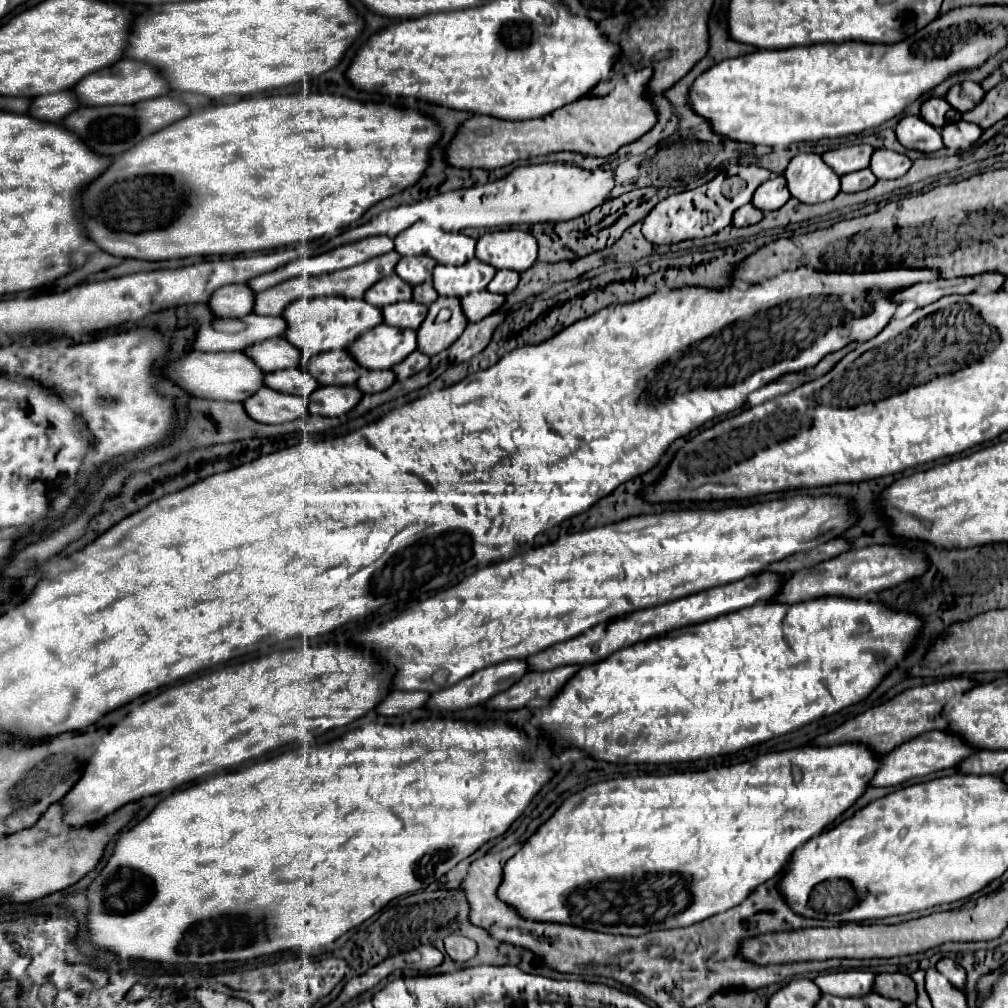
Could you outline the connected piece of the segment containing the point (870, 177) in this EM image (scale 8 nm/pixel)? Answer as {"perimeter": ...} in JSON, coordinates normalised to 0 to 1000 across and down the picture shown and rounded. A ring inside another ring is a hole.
{"perimeter":[[[861,167],[845,171],[845,173],[839,173],[839,175],[835,175],[835,190],[853,190],[853,188],[859,188],[859,187],[867,185],[869,179],[871,177]]]}

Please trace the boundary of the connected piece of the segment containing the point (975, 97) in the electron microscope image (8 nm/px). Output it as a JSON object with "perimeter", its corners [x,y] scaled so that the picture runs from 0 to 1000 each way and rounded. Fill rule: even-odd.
{"perimeter":[[[956,81],[954,85],[946,85],[946,87],[940,91],[938,99],[940,99],[940,103],[944,103],[950,111],[960,111],[960,109],[968,107],[968,105],[974,101],[976,93],[978,93],[978,91],[974,89],[972,83]]]}

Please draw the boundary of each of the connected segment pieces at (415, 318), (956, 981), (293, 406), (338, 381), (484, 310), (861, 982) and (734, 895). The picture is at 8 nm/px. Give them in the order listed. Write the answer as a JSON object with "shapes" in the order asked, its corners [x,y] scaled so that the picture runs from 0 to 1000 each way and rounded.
{"shapes":[[[[411,298],[387,302],[387,304],[379,306],[379,313],[381,313],[383,321],[393,323],[393,325],[409,325],[409,327],[413,327],[419,321],[419,317],[423,315],[423,310],[425,310],[425,306]]],[[[935,950],[935,952],[929,956],[929,960],[931,960],[933,966],[937,966],[937,968],[942,972],[942,976],[944,976],[946,980],[952,980],[952,982],[956,984],[956,978],[958,978],[958,962],[956,962],[950,954],[946,954],[946,952],[942,952],[942,950]]],[[[258,385],[248,397],[242,399],[246,413],[260,421],[282,421],[306,411],[306,399],[294,391],[272,389],[270,385]]],[[[345,347],[339,349],[319,349],[313,353],[308,353],[302,359],[302,367],[308,369],[319,383],[331,381],[331,383],[349,383],[355,379],[359,365],[349,355]]],[[[478,288],[478,290],[472,290],[472,292],[460,294],[458,296],[458,306],[460,306],[462,315],[466,319],[470,319],[470,317],[478,317],[478,315],[490,312],[492,308],[496,308],[500,298],[502,296],[498,292],[488,292],[484,288]]],[[[839,962],[827,966],[821,964],[812,968],[808,974],[817,986],[833,990],[855,990],[867,984],[867,966],[857,962]]],[[[845,736],[831,740],[794,740],[776,746],[764,746],[752,750],[746,756],[736,756],[730,760],[716,760],[694,766],[671,766],[661,770],[617,770],[611,774],[591,776],[558,796],[558,800],[548,808],[544,815],[540,815],[530,829],[526,829],[518,843],[510,847],[500,861],[500,875],[494,881],[494,889],[498,889],[504,897],[510,897],[518,909],[524,913],[548,913],[556,917],[575,917],[577,921],[589,921],[601,927],[621,927],[621,929],[637,929],[647,923],[663,923],[685,919],[694,913],[700,913],[708,907],[720,905],[732,899],[744,885],[748,885],[754,877],[762,875],[770,867],[778,863],[784,855],[784,849],[790,841],[800,837],[804,831],[813,827],[821,817],[825,817],[835,806],[839,806],[861,782],[867,766],[871,764],[873,748],[865,746],[863,740]]]]}

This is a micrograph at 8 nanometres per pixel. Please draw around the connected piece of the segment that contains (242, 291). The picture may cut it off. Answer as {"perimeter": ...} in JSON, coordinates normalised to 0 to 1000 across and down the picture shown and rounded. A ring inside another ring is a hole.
{"perimeter":[[[246,282],[220,284],[216,290],[212,290],[206,302],[216,315],[220,313],[242,315],[248,310],[252,310],[252,290]]]}

